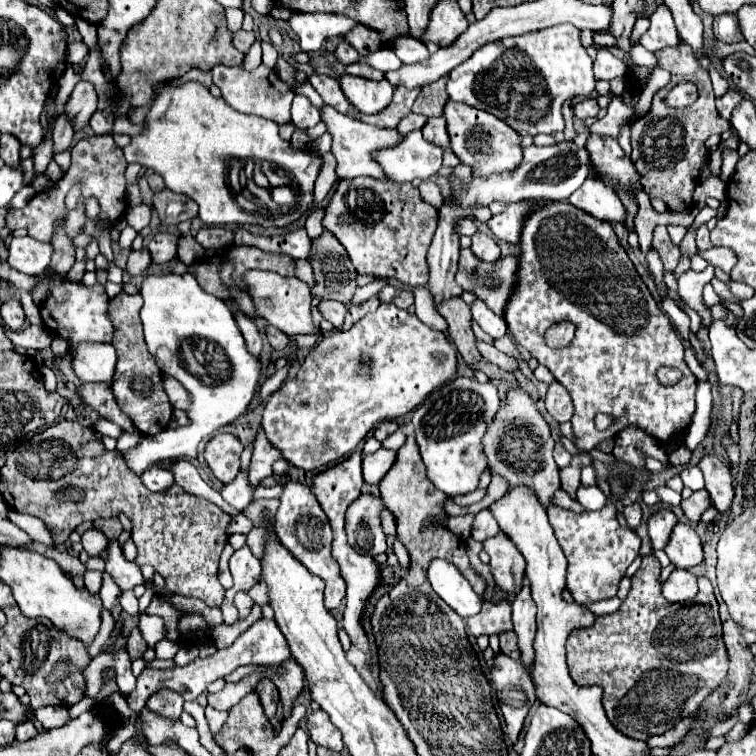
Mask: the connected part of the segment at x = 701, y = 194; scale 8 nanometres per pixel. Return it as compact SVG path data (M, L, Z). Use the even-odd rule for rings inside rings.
M710 175L695 187L695 196L693 196L694 205L697 208L705 206L705 198L717 198L719 202L727 200L727 183L719 180L719 177Z

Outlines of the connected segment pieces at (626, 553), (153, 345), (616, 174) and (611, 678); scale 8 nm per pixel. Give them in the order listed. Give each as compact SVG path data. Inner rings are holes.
M607 500L607 504L595 512L585 510L577 514L573 510L565 510L559 506L549 508L549 512L555 536L569 560L567 590L571 592L573 600L577 604L587 604L613 598L619 590L619 582L625 576L629 564L639 556L641 546L641 538L633 530L619 526L617 506L613 504L613 500Z
M189 272L181 274L181 276L149 274L143 280L141 296L145 300L145 304L141 308L141 320L143 320L145 342L149 346L149 352L153 354L153 358L157 358L155 362L161 368L161 372L171 374L173 378L177 378L183 384L183 388L187 388L187 392L191 396L191 404L185 410L185 414L189 418L187 426L175 428L173 432L159 432L157 436L143 436L141 444L135 450L123 452L125 462L137 476L145 468L149 468L161 460L173 460L173 458L183 458L183 456L195 458L197 446L205 436L211 436L219 428L233 424L249 408L253 396L257 394L259 376L261 376L261 360L257 356L249 354L249 350L245 348L245 338L235 322L233 312L229 310L229 306L223 300L201 290L193 274L189 274Z
M591 134L587 138L585 148L589 150L593 168L601 176L627 184L629 190L633 192L631 184L633 184L633 180L639 180L639 172L633 168L633 162L623 154L623 150L615 138Z
M649 554L643 558L641 568L633 576L629 596L621 602L619 610L607 616L597 616L589 628L573 630L567 638L569 672L581 686L599 684L603 688L603 708L609 722L625 736L647 740L653 734L665 734L679 720L691 716L703 698L717 688L729 668L717 600L709 578L701 576L699 596L689 602L669 602L661 594L661 562Z

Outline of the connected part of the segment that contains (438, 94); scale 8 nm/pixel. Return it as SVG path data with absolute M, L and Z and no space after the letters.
M441 78L437 82L421 88L411 110L415 114L423 114L423 116L441 116L445 102L449 100L447 90L445 90L445 82L447 82L447 78Z

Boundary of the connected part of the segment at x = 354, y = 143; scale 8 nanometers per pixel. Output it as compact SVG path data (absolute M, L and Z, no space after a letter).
M323 104L321 108L321 120L327 126L327 132L333 138L331 144L331 152L337 160L337 176L339 178L357 178L357 176L377 176L377 180L385 180L381 176L381 168L377 168L377 164L373 164L371 152L375 152L377 148L389 148L389 144L397 144L397 140L401 140L401 134L397 130L385 130L385 128L377 128L371 124L365 124L357 118L351 118L347 114L337 112L333 106Z

